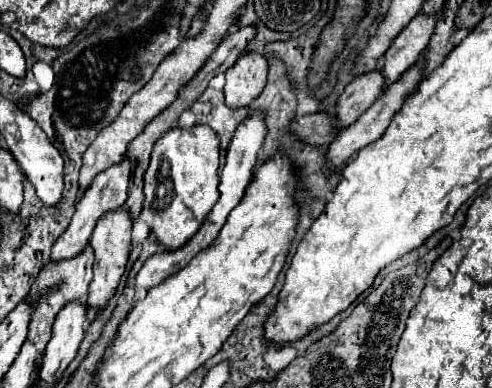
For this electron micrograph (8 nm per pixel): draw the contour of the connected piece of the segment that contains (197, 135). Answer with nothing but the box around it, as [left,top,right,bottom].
[139,126,219,252]

